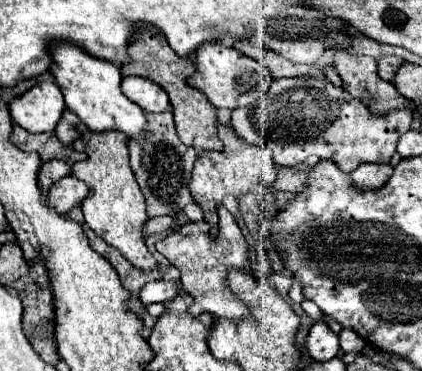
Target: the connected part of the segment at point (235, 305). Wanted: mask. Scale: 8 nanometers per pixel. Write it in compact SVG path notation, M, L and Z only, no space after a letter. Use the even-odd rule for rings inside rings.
M219 213L219 235L215 239L209 235L209 225L205 221L189 221L177 227L173 233L169 233L165 239L157 241L155 249L181 271L183 289L195 299L189 309L191 315L197 317L203 311L207 311L213 317L231 319L231 321L241 321L249 315L247 307L241 301L237 301L233 293L225 287L227 269L229 267L243 269L247 263L247 245L233 215Z

